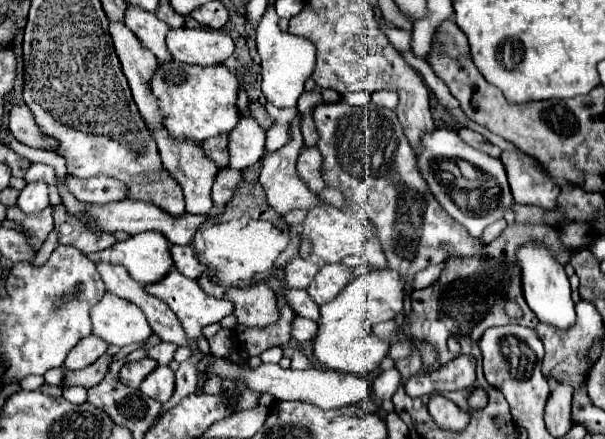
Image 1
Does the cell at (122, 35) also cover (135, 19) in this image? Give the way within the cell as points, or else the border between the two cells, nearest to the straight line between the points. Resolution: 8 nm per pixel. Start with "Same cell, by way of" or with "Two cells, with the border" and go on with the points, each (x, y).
Two cells, with the border (124, 21), (125, 25), (136, 34), (146, 48), (149, 48), (156, 55), (159, 61)

